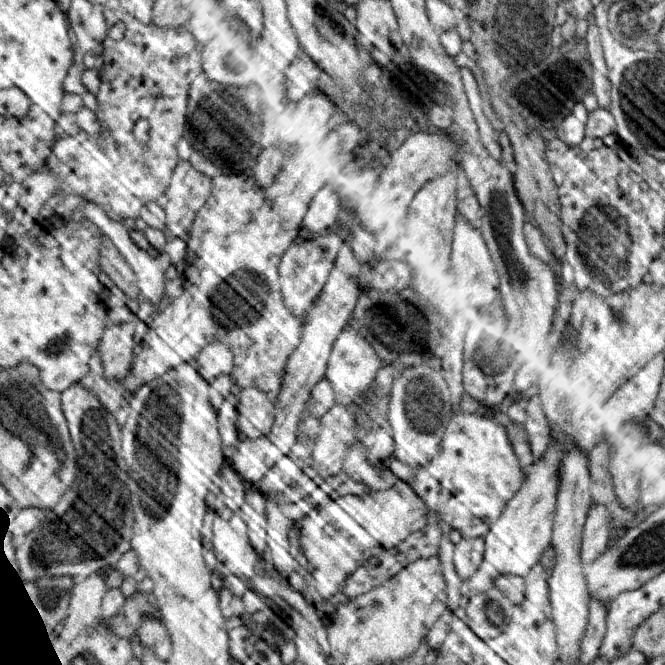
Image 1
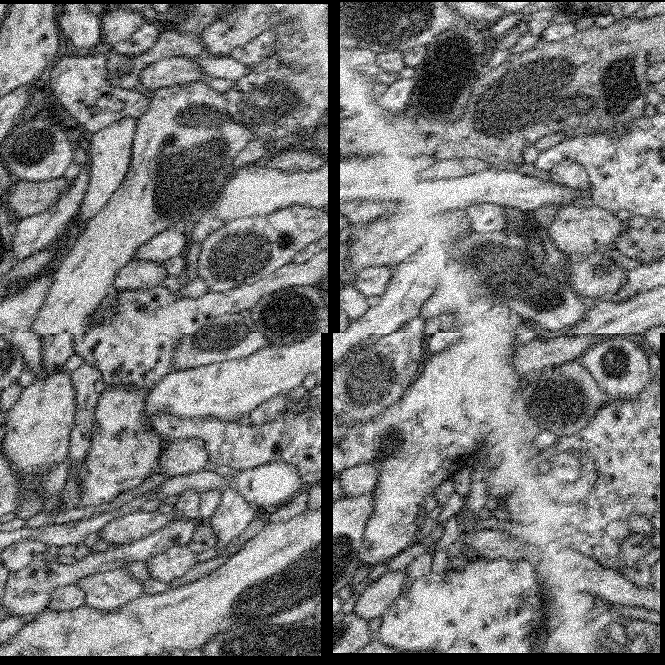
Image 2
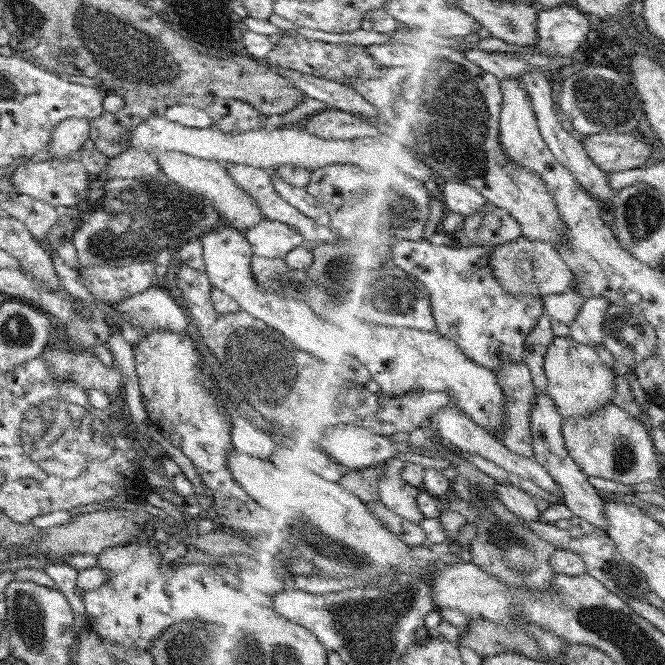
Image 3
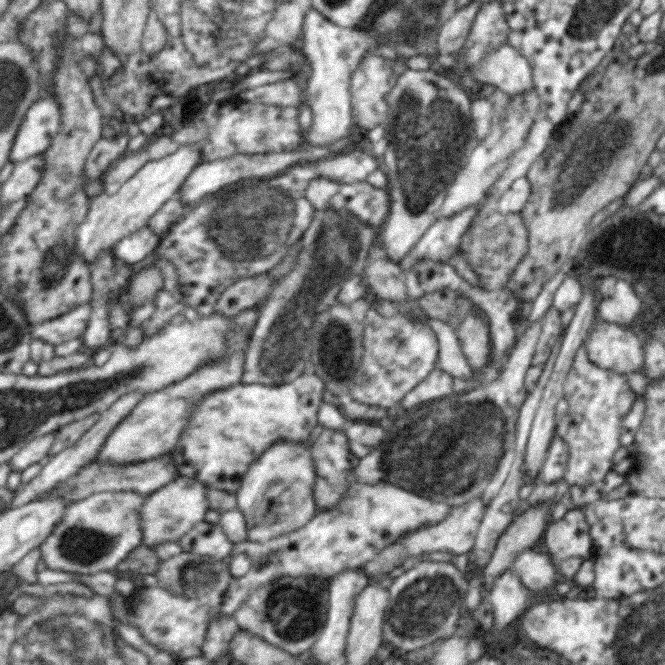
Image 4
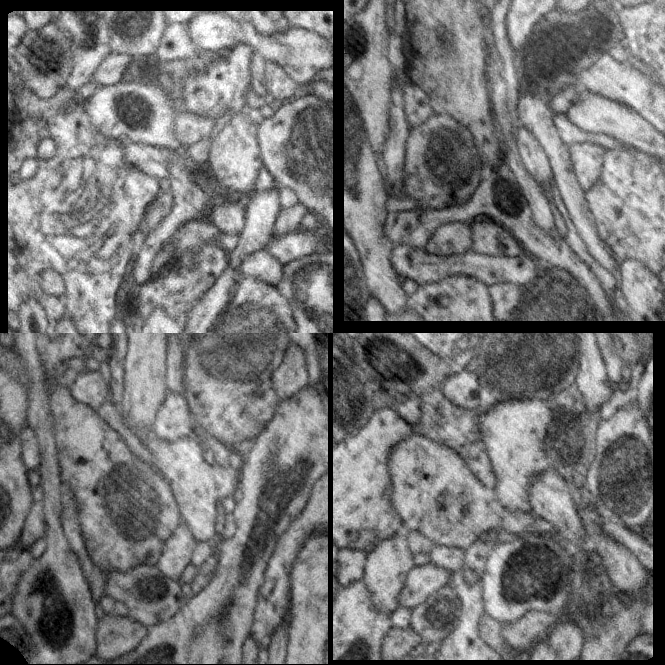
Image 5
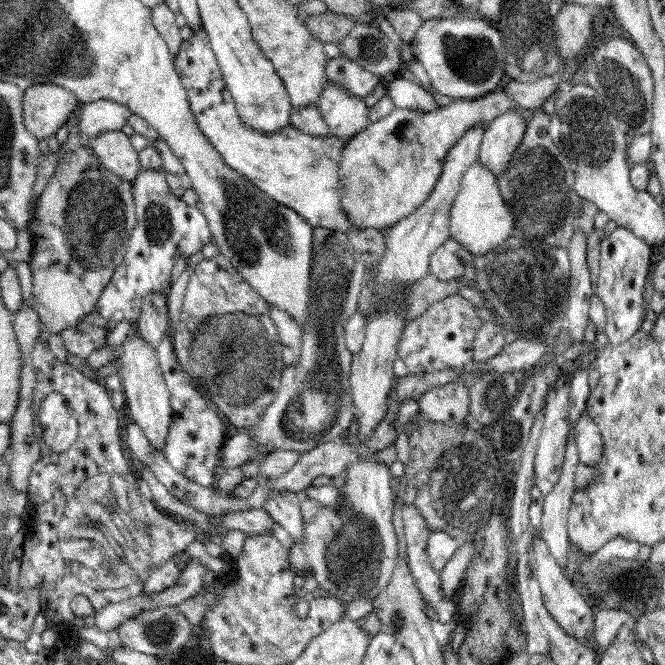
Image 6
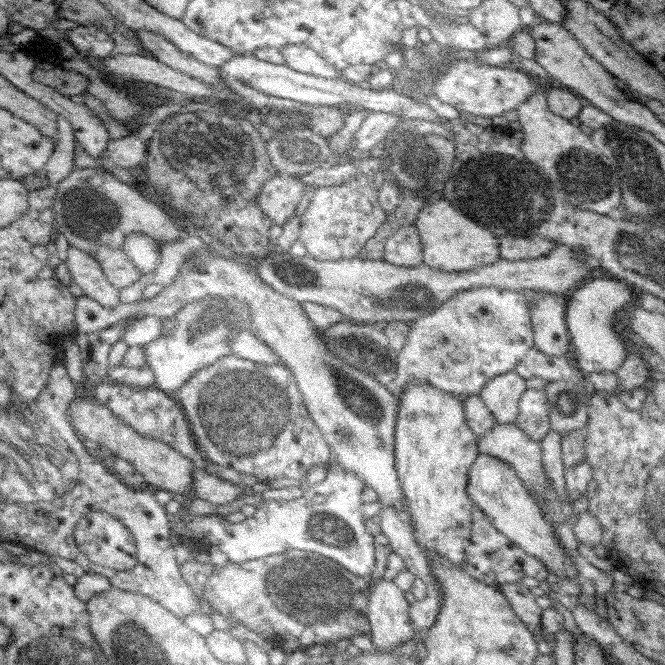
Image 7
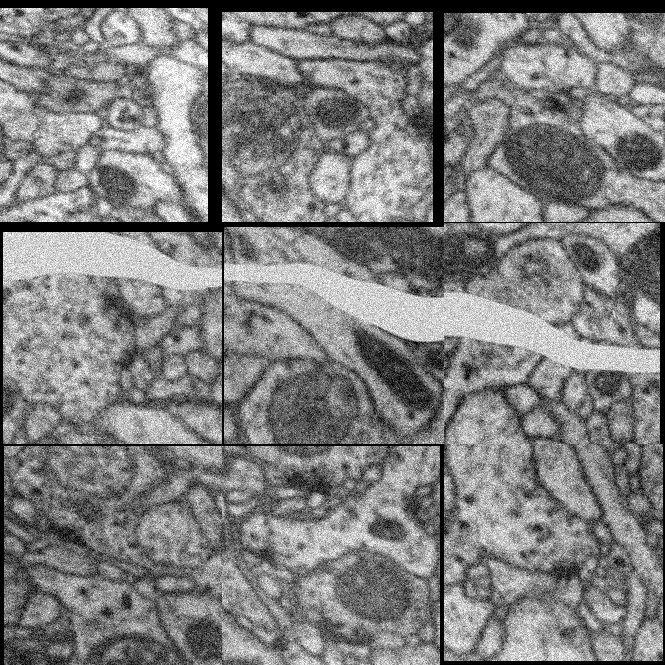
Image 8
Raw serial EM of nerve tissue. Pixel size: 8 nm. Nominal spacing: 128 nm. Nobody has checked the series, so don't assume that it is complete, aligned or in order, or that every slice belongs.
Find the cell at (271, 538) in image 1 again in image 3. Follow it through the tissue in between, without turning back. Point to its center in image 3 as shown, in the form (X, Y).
(521, 504)

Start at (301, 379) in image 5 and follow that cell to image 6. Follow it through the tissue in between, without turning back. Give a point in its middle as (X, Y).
(291, 334)

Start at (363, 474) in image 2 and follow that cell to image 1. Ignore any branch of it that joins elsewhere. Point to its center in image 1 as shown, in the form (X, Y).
(216, 359)

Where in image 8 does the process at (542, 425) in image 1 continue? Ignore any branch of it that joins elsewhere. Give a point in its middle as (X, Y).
(455, 216)

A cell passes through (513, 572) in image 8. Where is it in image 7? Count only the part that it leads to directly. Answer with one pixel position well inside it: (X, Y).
(423, 612)

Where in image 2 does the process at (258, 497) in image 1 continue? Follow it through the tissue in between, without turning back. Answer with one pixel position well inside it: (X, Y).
(27, 591)

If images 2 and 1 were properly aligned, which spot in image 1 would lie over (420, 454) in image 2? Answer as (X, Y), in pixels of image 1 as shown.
(218, 274)

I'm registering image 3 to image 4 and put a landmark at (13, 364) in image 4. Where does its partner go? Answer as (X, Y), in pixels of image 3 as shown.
(455, 555)

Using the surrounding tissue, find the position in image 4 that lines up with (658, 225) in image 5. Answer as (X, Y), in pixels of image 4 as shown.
(601, 443)

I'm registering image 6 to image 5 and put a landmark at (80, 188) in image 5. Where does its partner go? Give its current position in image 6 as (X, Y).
(105, 557)

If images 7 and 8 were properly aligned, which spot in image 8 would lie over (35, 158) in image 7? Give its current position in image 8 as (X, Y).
(76, 142)

